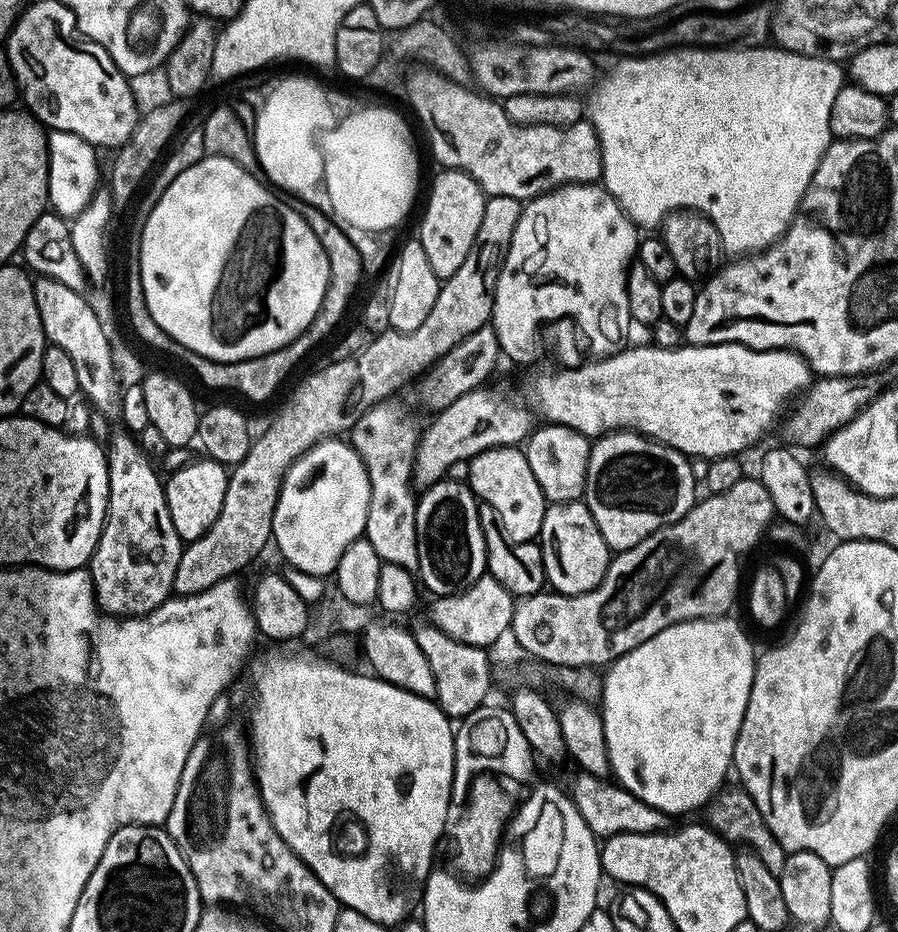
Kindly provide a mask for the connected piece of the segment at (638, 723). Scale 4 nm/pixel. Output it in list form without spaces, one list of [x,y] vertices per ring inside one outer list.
[[[727,615],[714,616],[711,620],[687,620],[678,622],[674,626],[666,626],[654,638],[642,642],[642,646],[635,648],[633,652],[627,652],[607,665],[602,676],[600,692],[600,727],[604,733],[604,750],[608,758],[608,767],[615,783],[626,789],[634,798],[641,800],[646,806],[665,812],[669,818],[676,818],[683,812],[696,812],[712,803],[714,797],[725,787],[724,779],[732,768],[732,755],[734,754],[734,742],[738,738],[738,730],[742,730],[742,718],[746,714],[746,702],[750,702],[750,686],[754,682],[754,670],[758,659],[757,649],[752,649],[746,633],[740,629],[736,620],[728,620]]]

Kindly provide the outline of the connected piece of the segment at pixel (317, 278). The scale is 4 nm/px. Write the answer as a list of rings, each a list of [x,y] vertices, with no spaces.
[[[206,155],[196,165],[191,166],[174,178],[149,217],[142,221],[142,229],[138,233],[140,242],[140,274],[142,290],[145,291],[146,306],[150,310],[150,318],[158,322],[158,326],[174,342],[186,346],[194,354],[202,354],[202,358],[215,360],[218,363],[234,363],[270,354],[298,338],[314,322],[312,312],[318,314],[318,304],[322,306],[322,298],[326,298],[328,279],[330,279],[330,262],[326,258],[326,250],[322,250],[322,242],[314,235],[314,230],[288,205],[287,199],[275,196],[277,193],[263,179],[251,176],[238,162],[230,162],[230,158]]]

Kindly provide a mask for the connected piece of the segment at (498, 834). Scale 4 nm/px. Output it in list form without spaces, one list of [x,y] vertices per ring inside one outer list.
[[[479,773],[473,779],[468,788],[468,802],[464,814],[459,818],[458,824],[452,832],[452,864],[451,867],[461,876],[470,880],[481,880],[492,872],[496,863],[496,855],[499,852],[500,840],[503,836],[504,829],[514,812],[514,803],[507,792],[502,788],[503,784],[497,777],[487,773]]]

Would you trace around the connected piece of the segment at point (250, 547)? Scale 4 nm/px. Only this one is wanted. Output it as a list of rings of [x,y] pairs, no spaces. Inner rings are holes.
[[[489,196],[484,202],[484,213],[482,214],[482,226],[478,226],[478,235],[474,238],[474,247],[470,250],[470,254],[466,254],[466,258],[462,261],[462,266],[458,266],[458,270],[454,270],[454,274],[450,274],[450,278],[443,281],[440,286],[440,293],[438,299],[434,301],[434,307],[431,308],[430,314],[422,322],[422,326],[418,326],[418,330],[413,332],[394,332],[391,330],[384,330],[384,333],[373,335],[372,341],[361,353],[354,354],[353,357],[346,358],[345,361],[331,361],[326,363],[325,368],[320,368],[317,372],[312,372],[296,389],[292,392],[292,397],[288,400],[288,405],[273,415],[273,422],[270,424],[270,430],[266,434],[253,441],[250,450],[246,454],[246,458],[242,458],[242,462],[238,462],[231,469],[228,477],[228,485],[226,486],[226,499],[222,501],[222,514],[218,514],[218,518],[214,518],[214,526],[210,526],[210,530],[206,530],[206,534],[197,540],[187,541],[183,545],[180,557],[178,558],[178,574],[174,574],[173,593],[176,596],[193,596],[202,590],[210,590],[210,586],[214,586],[223,580],[233,579],[237,574],[243,570],[247,564],[252,564],[264,552],[264,547],[269,547],[272,539],[272,523],[274,522],[274,506],[278,502],[278,494],[280,487],[284,481],[286,470],[293,464],[301,454],[306,450],[310,450],[315,444],[320,444],[323,440],[329,438],[340,438],[345,434],[351,433],[354,422],[358,422],[358,418],[362,418],[362,414],[366,414],[366,410],[370,410],[375,404],[381,404],[383,400],[395,397],[396,391],[399,390],[403,384],[408,383],[414,379],[415,376],[421,377],[433,364],[438,363],[450,350],[454,350],[454,346],[458,346],[458,342],[462,342],[462,338],[470,338],[470,334],[474,334],[474,330],[485,327],[491,321],[492,307],[494,306],[494,290],[498,282],[498,274],[500,267],[504,265],[504,256],[510,250],[510,242],[514,238],[514,226],[518,226],[518,218],[520,217],[520,209],[522,207],[521,201],[514,198],[506,198],[505,196]]]

